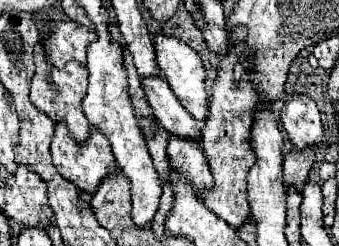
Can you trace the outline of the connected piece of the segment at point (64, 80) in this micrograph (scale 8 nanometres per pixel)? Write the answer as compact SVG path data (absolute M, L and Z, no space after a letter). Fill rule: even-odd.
M40 43L34 49L34 61L36 61L36 75L32 79L30 101L38 107L38 111L46 113L54 123L66 123L66 127L68 127L74 141L86 143L86 139L90 137L90 125L86 123L86 117L84 117L84 111L82 111L82 99L84 99L86 87L88 87L88 69L78 65L78 63L68 63L66 71L54 69L52 65L46 63L44 49L42 49ZM48 81L52 81L58 87L58 91L50 89Z

